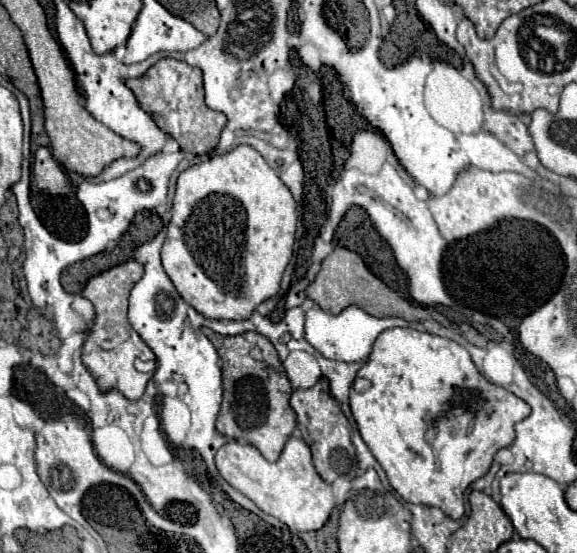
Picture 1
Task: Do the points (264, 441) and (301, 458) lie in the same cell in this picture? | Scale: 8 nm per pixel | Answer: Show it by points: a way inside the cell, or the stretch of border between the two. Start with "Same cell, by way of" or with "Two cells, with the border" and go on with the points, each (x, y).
Two cells, with the border (229, 439), (253, 444), (266, 460), (275, 462), (280, 457), (286, 442), (295, 433)

